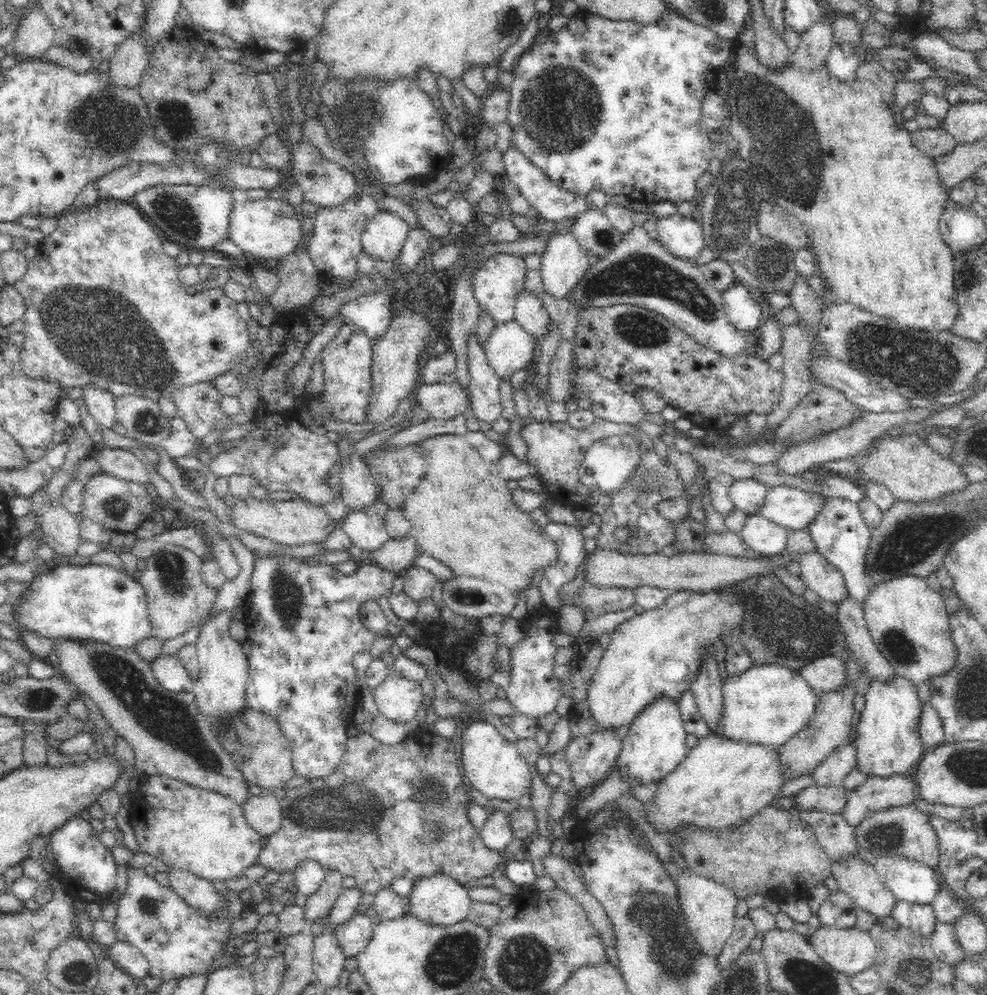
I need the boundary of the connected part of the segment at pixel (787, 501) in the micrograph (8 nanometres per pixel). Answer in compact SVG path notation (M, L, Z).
M778 485L769 488L760 513L780 526L807 531L808 526L826 508L828 496L822 489L806 490Z

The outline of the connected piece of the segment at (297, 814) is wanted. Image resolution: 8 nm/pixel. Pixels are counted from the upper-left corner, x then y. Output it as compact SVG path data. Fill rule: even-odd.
M427 726L425 729L417 728L408 733L400 742L384 743L375 739L369 731L359 732L353 737L347 737L341 763L332 771L323 777L310 778L303 786L288 788L284 799L281 800L283 809L283 824L278 833L263 839L262 848L256 858L256 866L262 868L267 874L286 873L293 871L294 867L306 860L314 860L320 863L326 870L336 870L342 873L343 877L352 877L356 879L357 888L364 894L376 896L382 890L388 889L394 879L404 878L413 886L420 885L431 877L444 877L450 879L454 885L464 885L469 881L478 878L493 876L498 870L498 864L501 863L500 852L488 851L478 839L477 830L473 828L469 818L471 796L464 786L460 768L458 768L458 759L460 758L459 745L454 742L456 734L452 733L450 737L442 735L436 727Z

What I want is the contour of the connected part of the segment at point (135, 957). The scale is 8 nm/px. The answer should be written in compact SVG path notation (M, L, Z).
M117 940L106 951L115 965L133 979L145 979L150 975L149 961L138 948Z

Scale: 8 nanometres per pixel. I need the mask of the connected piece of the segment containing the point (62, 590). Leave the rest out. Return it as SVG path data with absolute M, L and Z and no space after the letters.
M88 564L58 565L42 574L36 575L20 594L20 598L8 598L11 601L12 625L16 625L17 632L31 632L40 638L48 640L68 640L80 644L107 644L116 648L130 648L134 644L149 636L148 603L142 585L123 570L116 570L109 565Z

